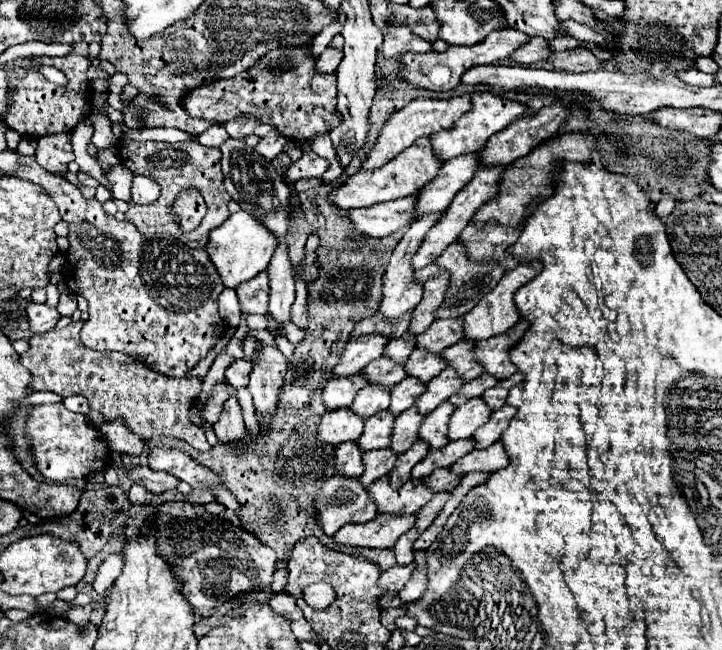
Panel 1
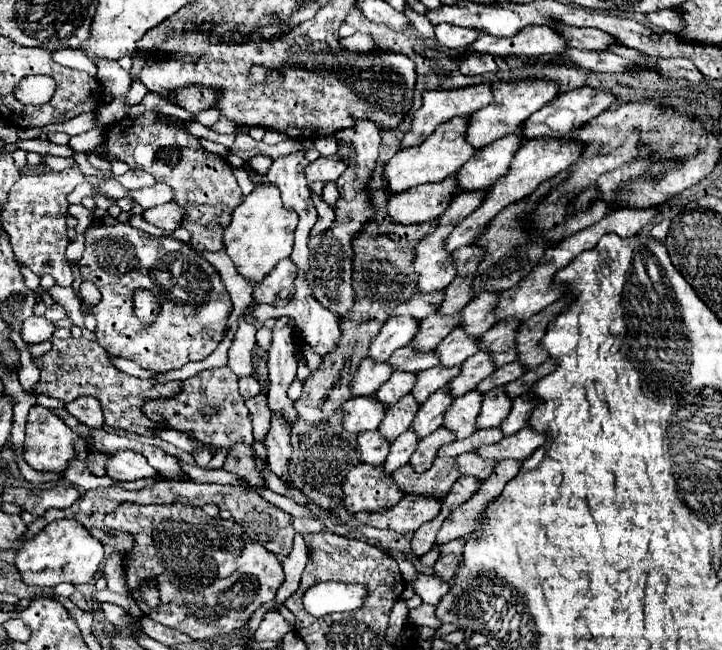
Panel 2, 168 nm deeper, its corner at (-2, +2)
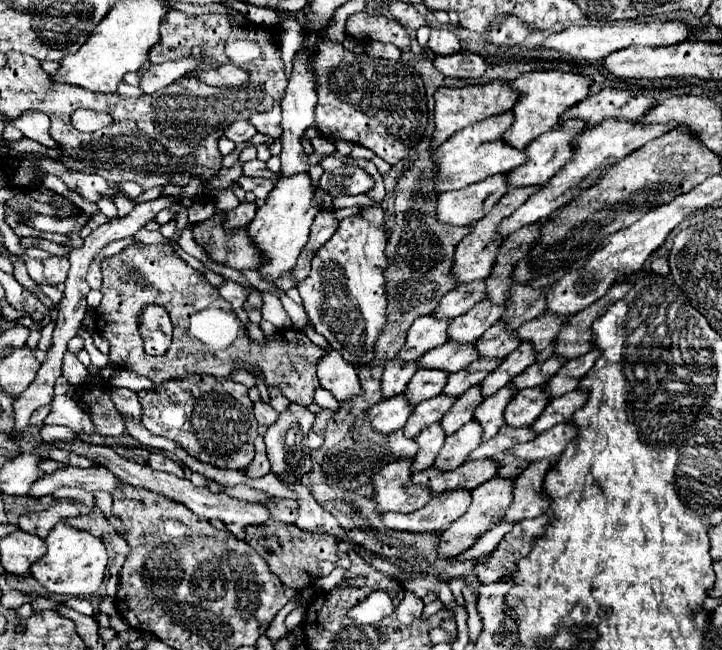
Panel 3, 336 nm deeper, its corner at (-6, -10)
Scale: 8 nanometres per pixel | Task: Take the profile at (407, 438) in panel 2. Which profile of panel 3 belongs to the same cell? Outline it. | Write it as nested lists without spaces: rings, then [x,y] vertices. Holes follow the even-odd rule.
[[[439,422],[431,424],[429,428],[425,428],[417,438],[415,442],[419,444],[419,452],[415,456],[415,462],[413,462],[413,472],[421,472],[425,468],[431,468],[433,462],[435,462],[435,456],[439,456],[443,444],[445,444],[445,432],[441,428]]]

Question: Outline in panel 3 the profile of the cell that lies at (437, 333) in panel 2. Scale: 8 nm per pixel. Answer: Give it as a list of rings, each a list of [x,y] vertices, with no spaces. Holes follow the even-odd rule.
[[[491,300],[477,302],[469,312],[451,320],[449,340],[459,340],[461,344],[469,344],[479,340],[487,328],[497,324],[505,312],[505,306],[491,304]]]

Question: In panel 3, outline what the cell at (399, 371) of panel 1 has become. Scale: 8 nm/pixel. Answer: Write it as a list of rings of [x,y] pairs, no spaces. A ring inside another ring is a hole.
[[[447,342],[447,344],[423,354],[421,366],[423,368],[439,368],[439,370],[445,370],[451,374],[451,372],[459,372],[459,370],[467,368],[475,360],[479,360],[479,352],[477,352],[475,344]]]

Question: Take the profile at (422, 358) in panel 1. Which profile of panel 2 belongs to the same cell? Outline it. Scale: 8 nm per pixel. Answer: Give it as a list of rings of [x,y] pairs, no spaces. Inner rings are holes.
[[[463,330],[449,332],[437,346],[435,346],[435,356],[439,356],[439,364],[445,368],[459,366],[467,356],[479,352],[477,338],[465,334]]]

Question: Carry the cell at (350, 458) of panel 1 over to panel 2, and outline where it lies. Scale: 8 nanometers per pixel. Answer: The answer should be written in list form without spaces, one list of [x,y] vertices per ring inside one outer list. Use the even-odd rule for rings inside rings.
[[[377,430],[365,432],[357,438],[357,452],[361,456],[361,462],[379,466],[387,458],[387,450],[389,450],[389,442],[383,440],[383,436],[379,436]]]

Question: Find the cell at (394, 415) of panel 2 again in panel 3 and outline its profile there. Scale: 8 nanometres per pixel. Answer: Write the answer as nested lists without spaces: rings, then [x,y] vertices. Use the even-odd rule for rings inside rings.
[[[443,394],[419,402],[403,428],[405,436],[415,438],[423,428],[427,428],[433,422],[439,422],[441,416],[445,416],[451,410],[453,402],[455,402],[455,396],[443,396]]]

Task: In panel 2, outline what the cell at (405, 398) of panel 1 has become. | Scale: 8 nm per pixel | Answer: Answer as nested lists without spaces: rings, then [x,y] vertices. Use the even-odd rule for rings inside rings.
[[[435,366],[435,368],[429,368],[429,370],[417,372],[417,382],[415,382],[415,388],[411,390],[411,394],[415,396],[415,400],[419,404],[423,404],[435,390],[443,388],[457,372],[459,372],[459,366],[455,366],[455,368]]]

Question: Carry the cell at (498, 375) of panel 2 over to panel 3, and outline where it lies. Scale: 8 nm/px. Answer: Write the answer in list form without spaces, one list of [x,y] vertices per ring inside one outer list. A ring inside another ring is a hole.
[[[551,356],[549,360],[541,362],[541,364],[533,364],[529,366],[523,374],[519,374],[517,378],[513,378],[515,388],[535,388],[535,386],[543,386],[547,384],[547,380],[551,376],[555,376],[555,372],[559,372],[559,368],[565,364],[567,360],[563,360],[561,356]]]

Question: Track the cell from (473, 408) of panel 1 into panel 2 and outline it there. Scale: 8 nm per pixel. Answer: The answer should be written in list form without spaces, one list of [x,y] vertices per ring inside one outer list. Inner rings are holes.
[[[493,388],[483,394],[483,404],[479,410],[479,430],[499,426],[511,410],[511,400],[505,394],[505,388]]]

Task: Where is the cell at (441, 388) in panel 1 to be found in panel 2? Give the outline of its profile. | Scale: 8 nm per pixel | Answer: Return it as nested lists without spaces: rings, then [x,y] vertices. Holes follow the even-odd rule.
[[[477,352],[475,356],[469,356],[463,364],[459,374],[447,384],[447,388],[451,390],[451,396],[463,396],[465,392],[473,390],[481,380],[485,380],[487,376],[491,376],[495,372],[493,362],[489,358],[487,352]]]

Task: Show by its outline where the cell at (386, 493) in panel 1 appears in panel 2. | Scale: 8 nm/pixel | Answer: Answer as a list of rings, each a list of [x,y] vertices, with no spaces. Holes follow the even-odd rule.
[[[437,458],[435,464],[423,474],[415,474],[409,464],[397,468],[391,474],[399,488],[403,488],[403,494],[435,496],[435,500],[441,500],[451,490],[459,476],[461,474],[457,470],[455,458]]]

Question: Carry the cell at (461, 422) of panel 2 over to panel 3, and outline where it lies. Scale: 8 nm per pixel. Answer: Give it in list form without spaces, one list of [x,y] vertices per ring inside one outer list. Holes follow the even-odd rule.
[[[507,384],[497,394],[487,396],[487,400],[479,404],[479,408],[475,410],[475,420],[483,426],[483,440],[493,438],[499,432],[499,428],[505,426],[505,408],[511,396],[515,396],[515,392],[517,390],[511,388],[511,384]]]

